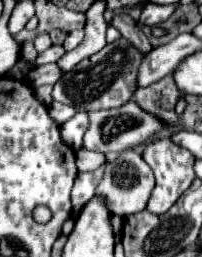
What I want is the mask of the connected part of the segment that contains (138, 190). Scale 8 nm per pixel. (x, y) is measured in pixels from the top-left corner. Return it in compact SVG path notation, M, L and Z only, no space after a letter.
M129 148L125 152L119 152L117 156L109 158L109 162L105 166L105 174L95 190L95 196L99 196L105 202L107 210L111 214L125 218L125 216L131 216L131 214L147 208L147 200L151 196L153 186L155 186L155 178L151 176L151 168L147 166L147 162L141 158L141 154L137 150Z

